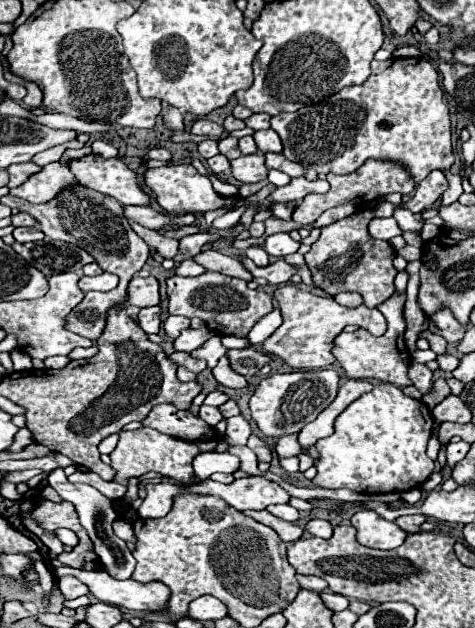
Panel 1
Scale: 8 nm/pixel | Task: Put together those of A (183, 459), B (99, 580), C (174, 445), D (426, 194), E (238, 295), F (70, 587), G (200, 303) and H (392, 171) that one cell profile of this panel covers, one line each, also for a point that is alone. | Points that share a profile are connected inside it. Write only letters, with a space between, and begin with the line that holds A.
A C
B
D
E G
F
H

